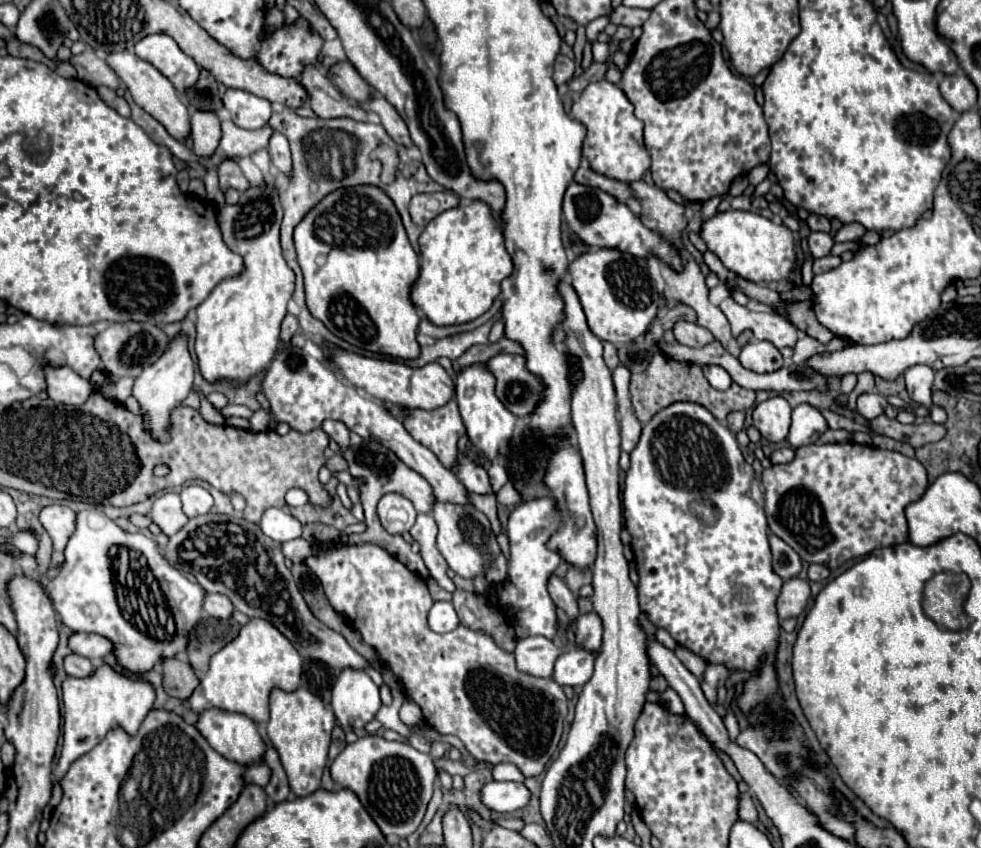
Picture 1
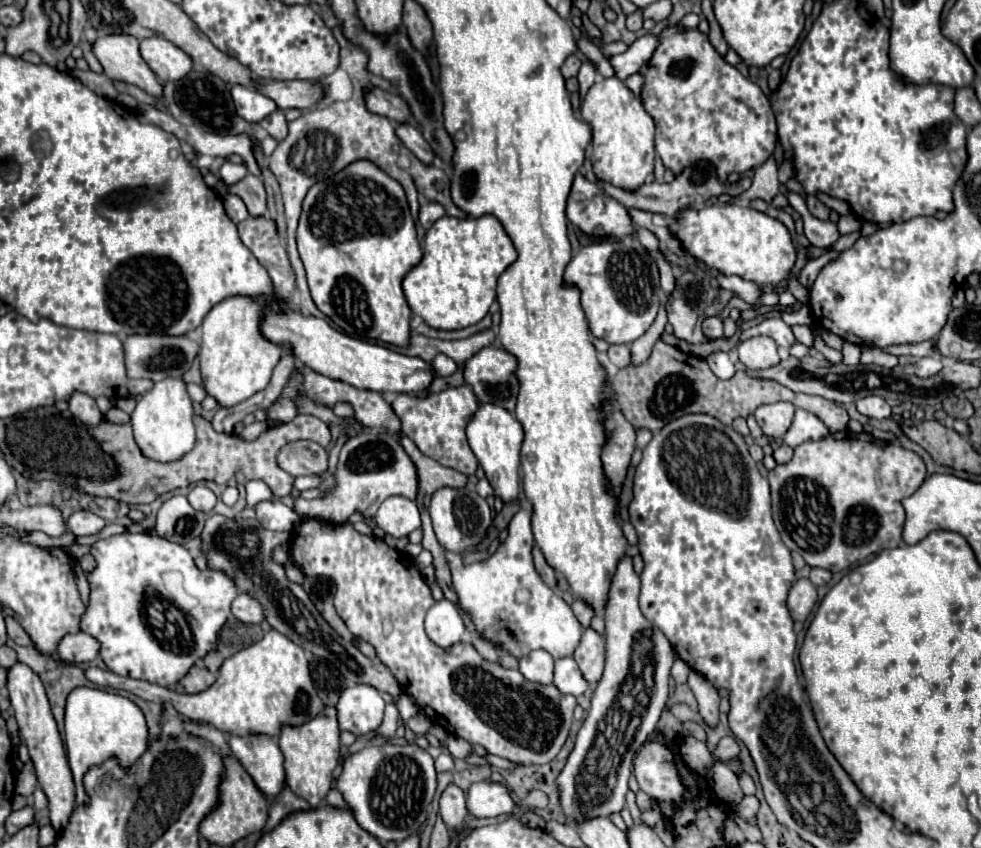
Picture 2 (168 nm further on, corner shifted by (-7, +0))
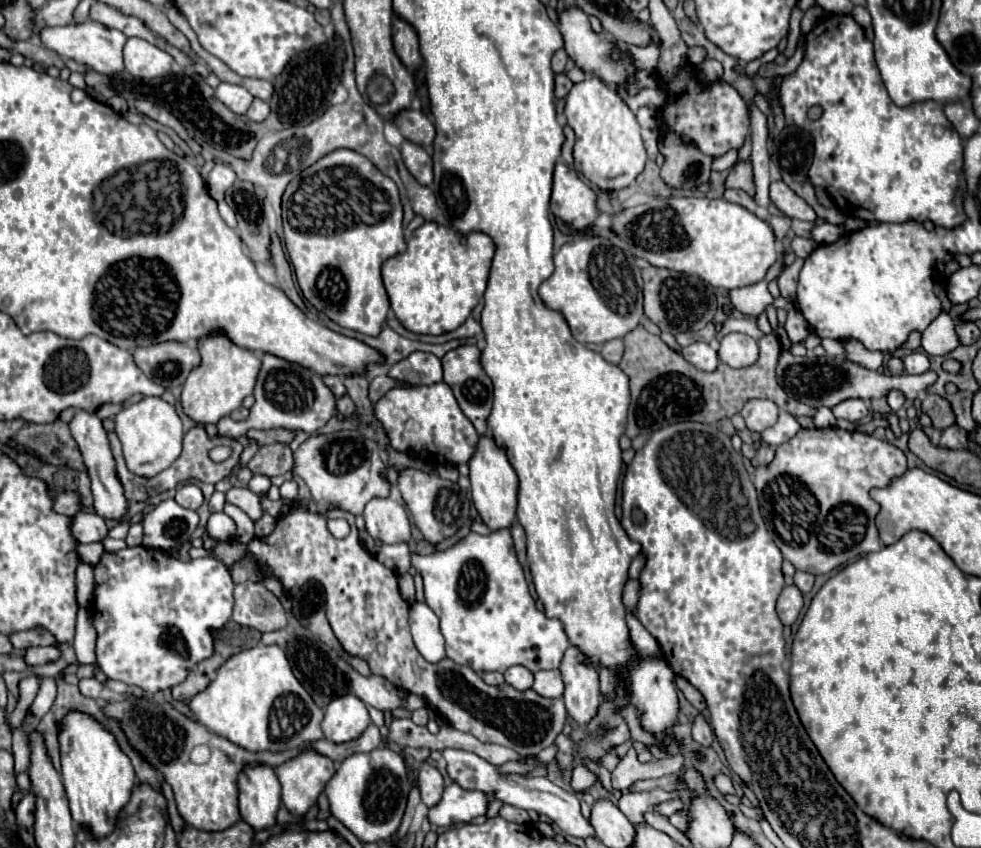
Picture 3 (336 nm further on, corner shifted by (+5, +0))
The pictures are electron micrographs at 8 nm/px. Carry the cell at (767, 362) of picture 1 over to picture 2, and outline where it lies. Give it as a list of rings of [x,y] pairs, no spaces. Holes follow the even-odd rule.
[[[752,337],[738,345],[738,359],[748,369],[768,369],[780,363],[778,345],[772,337]]]

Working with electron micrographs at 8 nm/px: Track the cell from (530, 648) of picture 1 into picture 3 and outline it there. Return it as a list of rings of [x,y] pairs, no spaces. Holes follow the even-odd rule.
[[[516,665],[516,667],[512,667],[512,669],[508,669],[508,671],[504,673],[506,683],[512,685],[514,689],[518,689],[518,691],[530,689],[530,687],[532,687],[532,677],[534,677],[534,675],[532,675],[528,669],[520,667],[520,665]]]

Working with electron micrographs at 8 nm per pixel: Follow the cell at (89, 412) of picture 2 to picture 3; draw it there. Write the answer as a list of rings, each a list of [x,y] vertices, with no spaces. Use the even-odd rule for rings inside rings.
[[[78,411],[74,415],[74,419],[70,421],[70,431],[72,431],[72,437],[76,439],[76,443],[80,447],[84,467],[86,467],[88,477],[92,481],[94,511],[100,517],[104,517],[104,519],[120,521],[128,513],[128,501],[124,497],[124,487],[122,487],[122,483],[120,483],[120,479],[116,475],[116,461],[114,461],[114,455],[112,455],[112,449],[110,449],[110,441],[108,441],[108,435],[106,435],[104,427],[102,427],[100,417],[92,415],[92,413]]]

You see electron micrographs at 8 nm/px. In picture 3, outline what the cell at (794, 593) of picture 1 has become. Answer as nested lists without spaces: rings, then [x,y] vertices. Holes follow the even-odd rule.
[[[790,585],[790,587],[784,587],[780,597],[778,597],[778,603],[776,603],[776,609],[778,609],[778,615],[780,615],[780,621],[784,625],[792,625],[798,615],[800,615],[800,609],[802,609],[802,593],[798,587]]]

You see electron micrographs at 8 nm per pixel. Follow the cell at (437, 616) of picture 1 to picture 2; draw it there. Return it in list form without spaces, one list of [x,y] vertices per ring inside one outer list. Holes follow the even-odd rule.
[[[442,599],[430,607],[426,615],[426,633],[436,645],[450,647],[464,637],[464,631],[462,617],[454,603]]]

